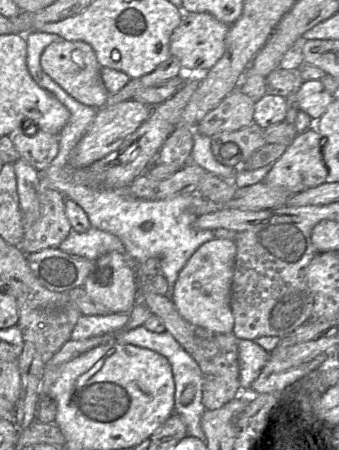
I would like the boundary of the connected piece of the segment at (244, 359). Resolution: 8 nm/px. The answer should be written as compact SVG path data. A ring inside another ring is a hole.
M239 339L238 349L241 391L242 393L248 393L251 390L252 383L268 363L269 352L254 340Z

